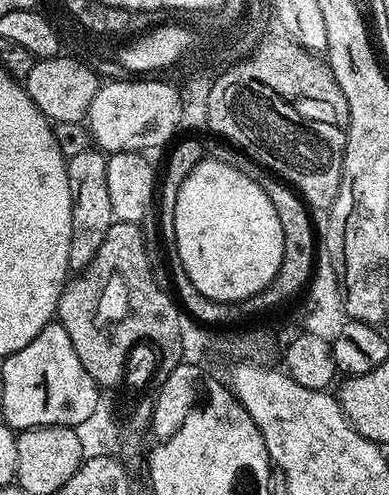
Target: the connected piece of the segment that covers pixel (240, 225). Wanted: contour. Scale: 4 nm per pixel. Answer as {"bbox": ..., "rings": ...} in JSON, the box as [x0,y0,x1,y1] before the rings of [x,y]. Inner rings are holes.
{"bbox":[173,156,284,302],"rings":[[[210,156],[203,157],[192,172],[180,184],[174,209],[174,231],[176,240],[173,249],[178,250],[177,265],[184,268],[188,280],[196,284],[196,292],[221,302],[245,302],[264,287],[272,284],[276,272],[280,272],[280,260],[284,256],[284,232],[280,229],[280,216],[268,200],[268,192],[248,180],[248,176],[237,165],[217,162]]]}

